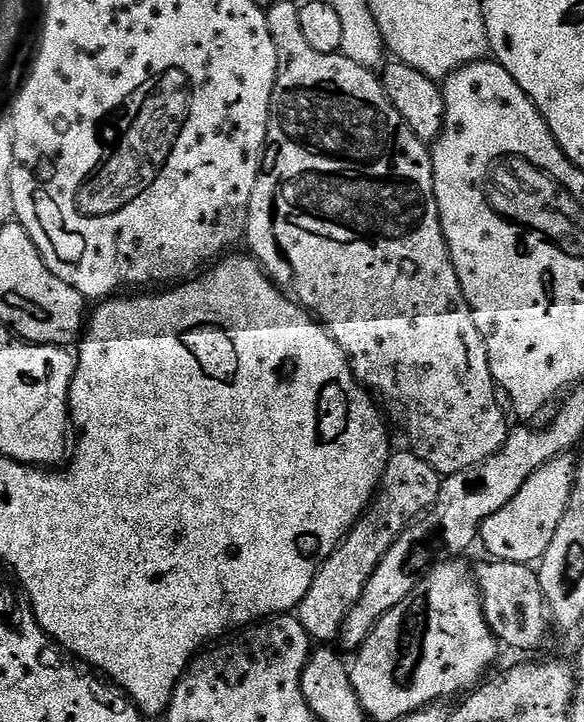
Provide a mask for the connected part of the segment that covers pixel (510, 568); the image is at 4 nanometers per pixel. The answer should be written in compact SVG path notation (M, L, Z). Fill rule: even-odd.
M489 559L488 564L475 565L476 584L484 607L484 617L490 630L501 645L528 652L544 640L550 629L548 603L544 601L540 577L527 564L515 564L505 560Z

